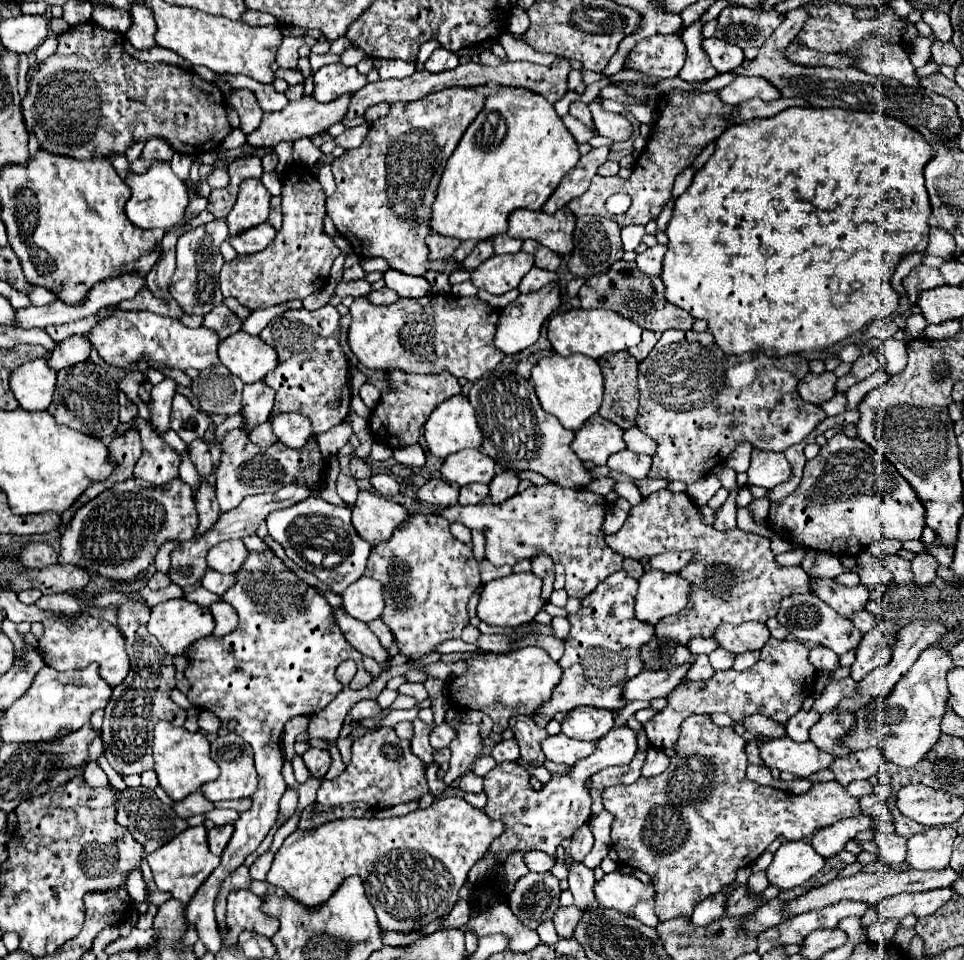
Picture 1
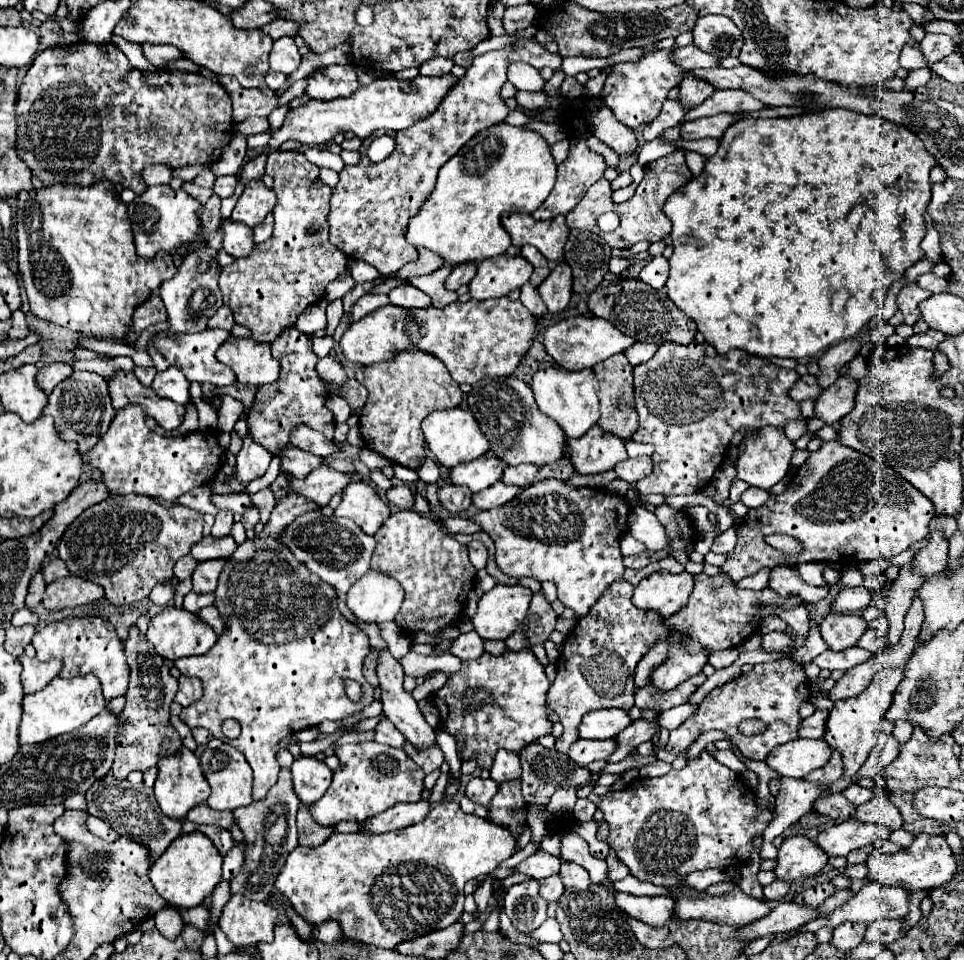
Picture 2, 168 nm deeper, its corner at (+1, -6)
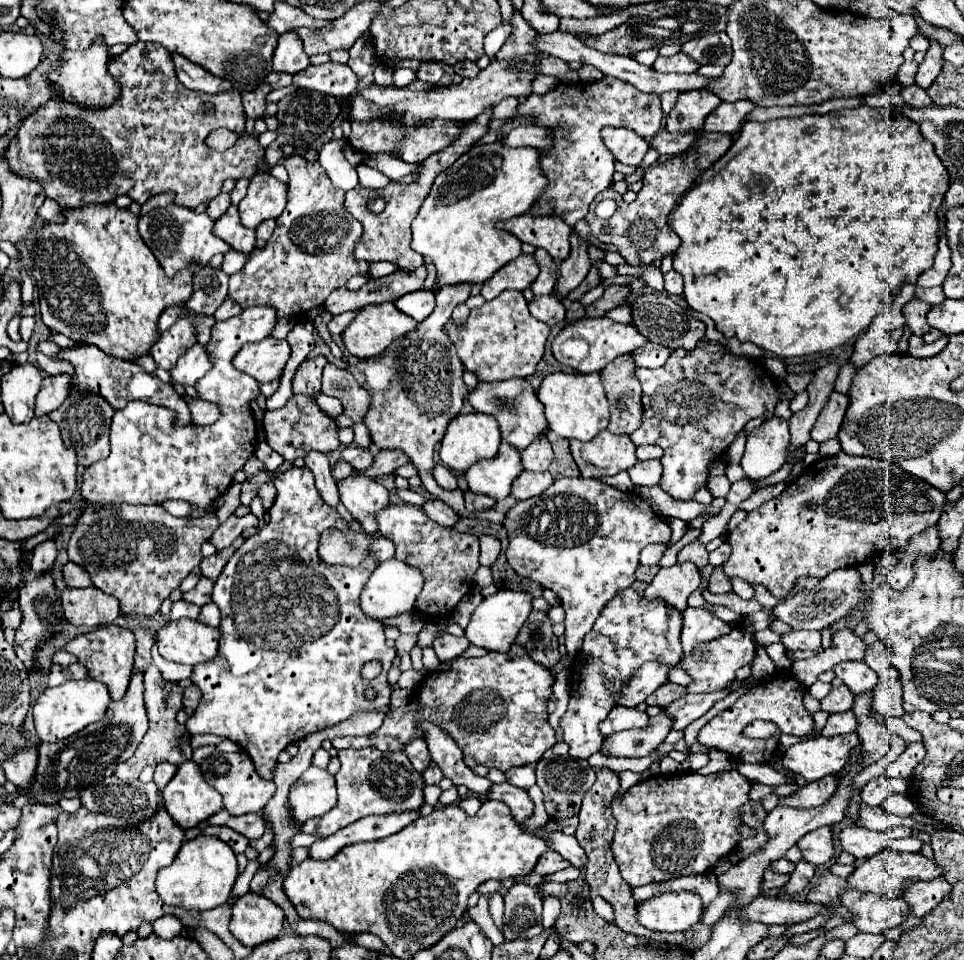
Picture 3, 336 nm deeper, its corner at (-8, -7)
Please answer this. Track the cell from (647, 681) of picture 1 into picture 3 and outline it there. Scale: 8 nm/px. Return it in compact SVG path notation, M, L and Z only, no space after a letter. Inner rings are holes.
M687 607L683 611L683 631L681 631L681 643L683 643L683 659L695 651L697 645L711 643L711 639L719 639L727 635L729 625L717 617L713 617L705 609L693 609Z

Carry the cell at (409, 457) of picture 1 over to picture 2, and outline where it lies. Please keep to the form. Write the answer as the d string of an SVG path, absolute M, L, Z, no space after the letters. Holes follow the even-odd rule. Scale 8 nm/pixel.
M426 458L424 464L422 464L422 470L418 470L418 476L422 482L438 482L440 478L440 472L438 472L438 466L434 460Z

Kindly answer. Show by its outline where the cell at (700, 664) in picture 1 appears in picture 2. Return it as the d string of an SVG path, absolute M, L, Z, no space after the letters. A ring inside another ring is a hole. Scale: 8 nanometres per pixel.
M696 674L694 678L688 678L686 682L682 682L680 686L672 688L672 690L658 690L658 688L638 688L636 690L636 706L642 708L652 708L656 712L664 712L670 710L674 706L686 704L690 700L690 696L704 684L706 676L704 674Z

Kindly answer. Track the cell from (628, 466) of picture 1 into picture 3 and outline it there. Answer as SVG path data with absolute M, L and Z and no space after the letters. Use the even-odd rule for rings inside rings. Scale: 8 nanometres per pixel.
M637 461L631 469L627 469L631 481L635 485L645 485L645 487L655 487L659 485L659 479L661 479L661 473L663 473L663 467L661 467L661 461Z

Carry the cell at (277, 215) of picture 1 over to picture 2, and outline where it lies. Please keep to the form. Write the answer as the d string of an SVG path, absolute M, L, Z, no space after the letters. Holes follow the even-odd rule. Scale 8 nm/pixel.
M268 214L268 216L264 218L264 222L260 222L258 226L254 226L254 242L260 244L260 242L264 242L266 238L270 238L272 226L274 226L274 218L272 218L272 214Z

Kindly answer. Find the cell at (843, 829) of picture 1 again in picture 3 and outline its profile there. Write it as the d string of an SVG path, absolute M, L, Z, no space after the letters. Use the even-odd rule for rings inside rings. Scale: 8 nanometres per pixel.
M857 825L845 827L839 835L841 847L843 851L851 853L855 859L863 859L863 857L873 857L877 853L881 853L889 841L899 839L899 837L909 837L911 829L909 827L893 827L893 829L885 829L885 831L869 831Z

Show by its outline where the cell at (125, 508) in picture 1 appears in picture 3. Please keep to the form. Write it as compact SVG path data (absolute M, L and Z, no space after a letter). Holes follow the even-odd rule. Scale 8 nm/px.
M121 503L121 505L99 505L99 507L97 505L87 505L87 509L79 517L79 521L75 523L73 535L71 535L69 545L67 545L67 555L69 555L69 559L73 563L81 565L91 575L91 581L93 581L95 587L99 587L101 591L107 591L109 595L113 595L113 597L119 599L121 613L123 615L129 615L129 617L133 617L133 615L147 615L149 617L149 615L153 615L153 613L159 611L163 599L167 599L171 595L171 591L181 585L181 581L185 579L185 575L191 573L199 565L199 561L203 557L201 555L201 545L203 545L203 541L209 539L209 535L213 535L213 531L217 527L219 527L219 521L217 521L217 515L215 513L209 513L205 517L185 517L185 519L179 519L179 517L173 517L171 513L167 513L161 505L129 505L129 503Z

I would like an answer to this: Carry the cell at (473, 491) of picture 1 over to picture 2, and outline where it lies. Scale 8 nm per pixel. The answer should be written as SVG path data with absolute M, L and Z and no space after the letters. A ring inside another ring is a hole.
M500 480L494 486L490 486L490 488L482 490L482 492L478 492L478 494L474 494L474 506L482 508L482 510L498 508L498 506L510 502L518 494L518 490L520 490L518 486L508 486L508 484L504 484Z

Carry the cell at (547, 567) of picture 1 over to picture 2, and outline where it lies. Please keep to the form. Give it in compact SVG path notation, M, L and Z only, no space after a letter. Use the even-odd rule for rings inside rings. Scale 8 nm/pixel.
M542 592L534 594L526 618L518 624L518 630L514 630L514 634L506 640L508 650L520 652L534 644L544 644L550 638L550 634L554 632L556 620L558 620L558 616L550 608L544 594Z

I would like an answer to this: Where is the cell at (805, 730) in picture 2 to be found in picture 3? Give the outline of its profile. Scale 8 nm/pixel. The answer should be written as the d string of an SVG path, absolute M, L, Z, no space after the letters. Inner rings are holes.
M853 711L847 713L835 713L829 715L825 729L821 731L823 737L837 737L837 735L847 735L853 733L857 729L857 719L853 715Z

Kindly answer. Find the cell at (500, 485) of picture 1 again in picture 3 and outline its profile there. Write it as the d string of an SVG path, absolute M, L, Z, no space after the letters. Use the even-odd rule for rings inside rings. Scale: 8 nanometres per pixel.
M547 439L533 441L525 451L521 451L521 463L525 471L547 471L551 461L553 461L553 451Z

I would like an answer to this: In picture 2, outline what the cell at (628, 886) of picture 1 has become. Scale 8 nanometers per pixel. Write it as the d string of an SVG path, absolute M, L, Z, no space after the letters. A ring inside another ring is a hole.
M614 894L616 906L624 910L630 918L636 918L652 928L664 926L674 918L674 898L672 896L632 896L632 894Z

